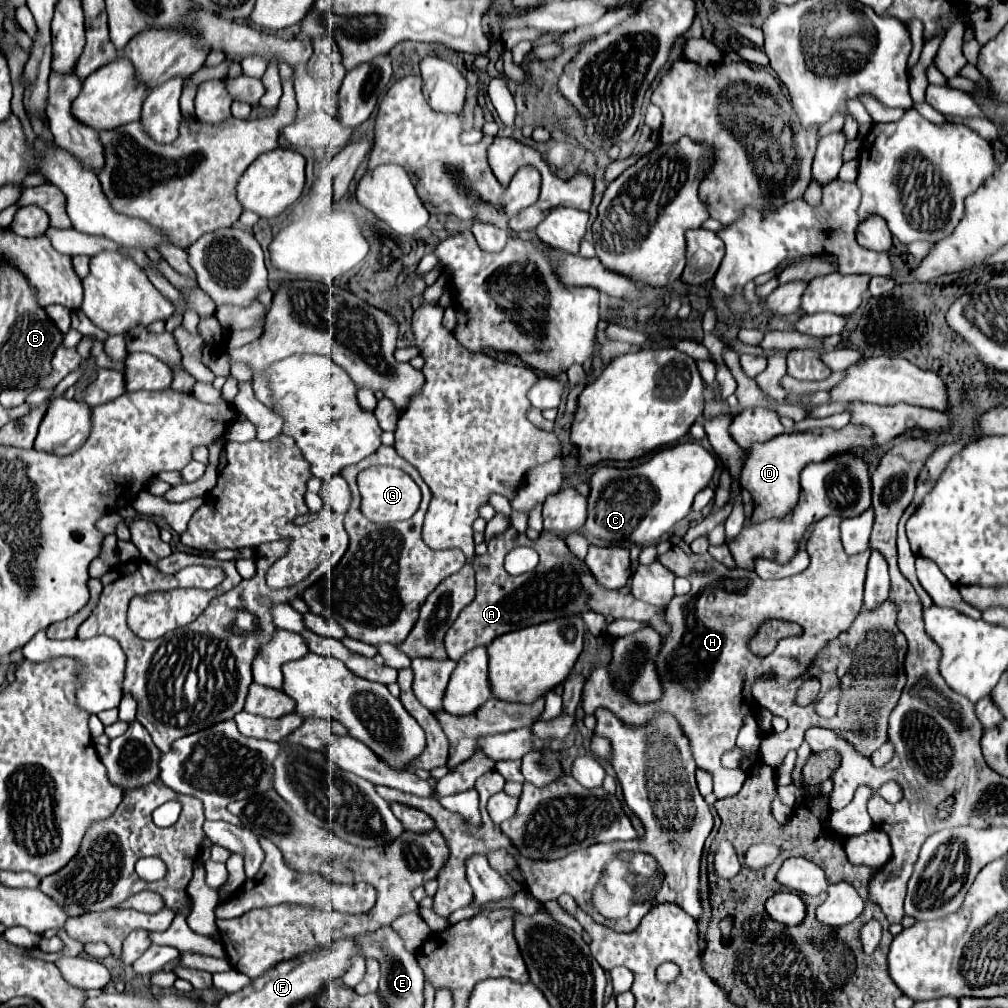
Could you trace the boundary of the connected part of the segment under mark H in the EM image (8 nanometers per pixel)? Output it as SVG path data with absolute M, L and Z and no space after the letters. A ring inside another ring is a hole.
M837 515L815 521L811 537L805 543L811 557L809 567L799 575L777 581L765 581L755 571L741 567L729 569L709 553L687 555L679 545L673 545L665 555L661 555L661 563L675 575L689 579L693 589L689 595L675 597L667 607L671 635L665 639L657 659L665 697L647 705L631 703L621 695L621 691L613 689L605 669L595 669L583 689L583 711L587 715L595 715L601 707L609 709L631 729L645 727L659 711L671 713L691 743L697 767L715 777L719 773L721 755L735 745L743 717L755 717L759 709L751 695L757 675L773 671L781 685L799 677L813 663L817 651L853 623L863 605L869 551L849 557L839 539L839 523L841 517ZM707 595L715 595L715 601L703 601ZM767 619L799 623L805 633L799 639L779 641L773 655L761 659L747 649L747 643L757 633L757 627Z

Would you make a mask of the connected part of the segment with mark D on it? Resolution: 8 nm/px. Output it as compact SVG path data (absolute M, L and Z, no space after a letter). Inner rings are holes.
M847 425L841 431L813 429L805 433L781 433L767 443L755 443L741 469L741 499L745 511L745 527L757 525L769 519L785 519L799 497L799 473L811 461L823 461L841 451L853 451L855 447L873 447L869 429Z

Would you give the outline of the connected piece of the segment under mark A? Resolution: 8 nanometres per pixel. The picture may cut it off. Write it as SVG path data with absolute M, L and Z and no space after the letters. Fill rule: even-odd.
M509 527L505 533L497 535L497 539L497 543L489 543L489 551L485 555L475 557L477 597L459 613L459 617L445 635L445 649L449 659L459 661L467 651L481 645L487 647L493 639L497 639L503 633L543 623L549 619L583 613L587 609L593 609L601 615L613 615L615 619L623 617L641 623L651 623L653 629L657 629L661 635L669 635L669 623L665 623L663 609L633 599L629 587L621 587L615 591L607 591L605 587L601 587L587 569L587 565L569 551L561 537L541 531L539 539L531 541L527 539L527 535L519 535L513 527ZM513 547L535 549L541 557L539 565L531 573L511 577L503 569L503 559Z

